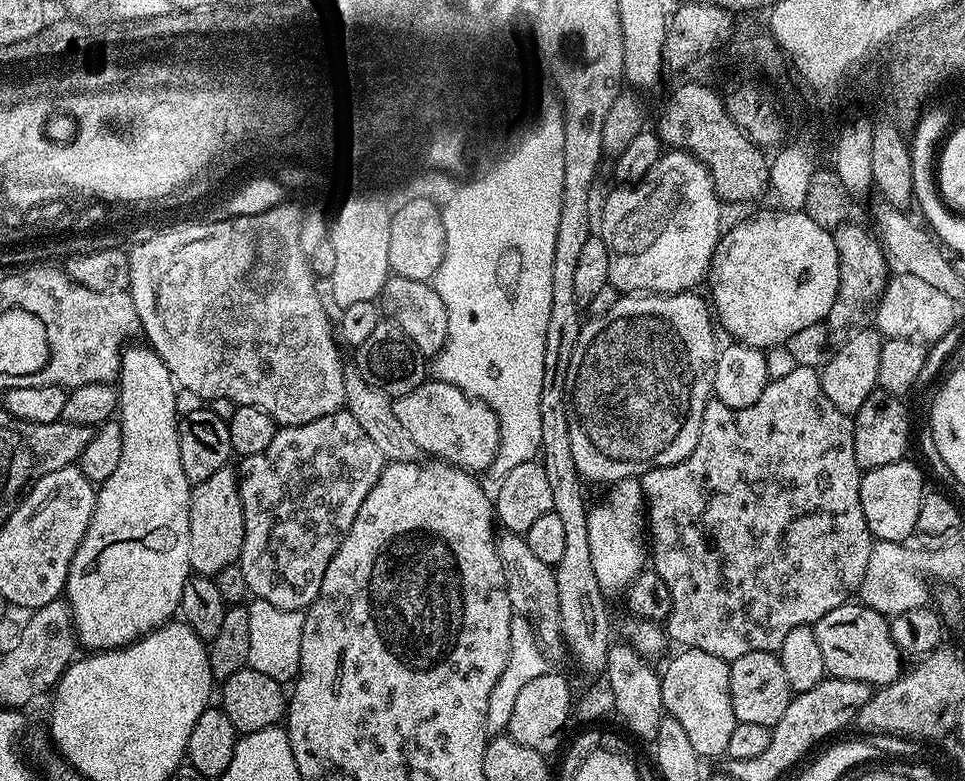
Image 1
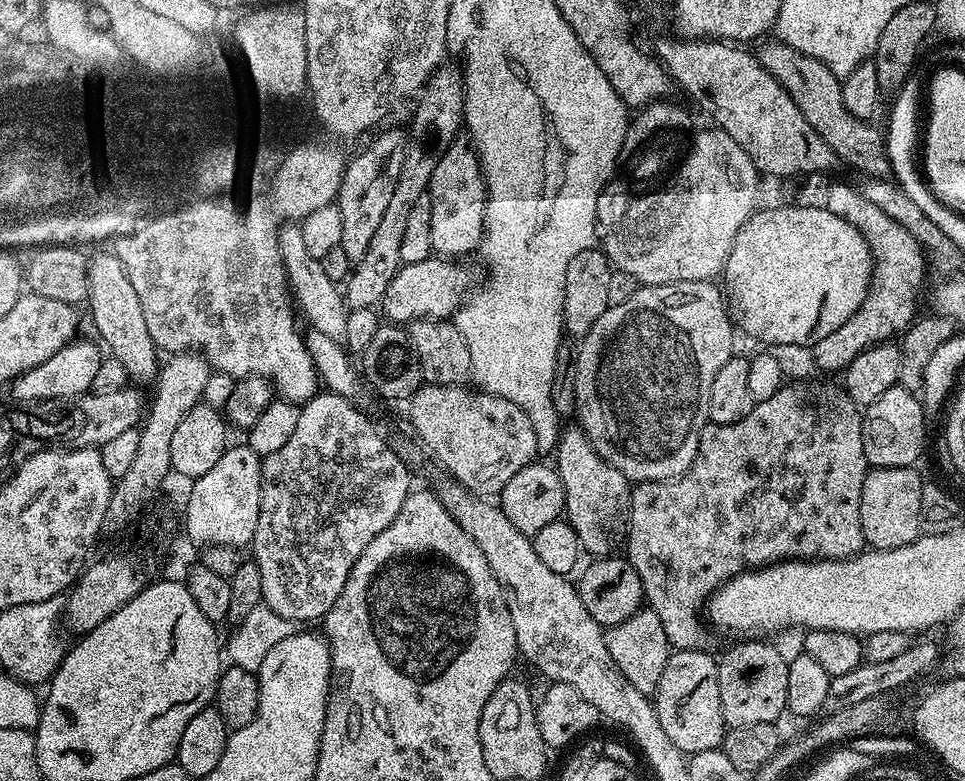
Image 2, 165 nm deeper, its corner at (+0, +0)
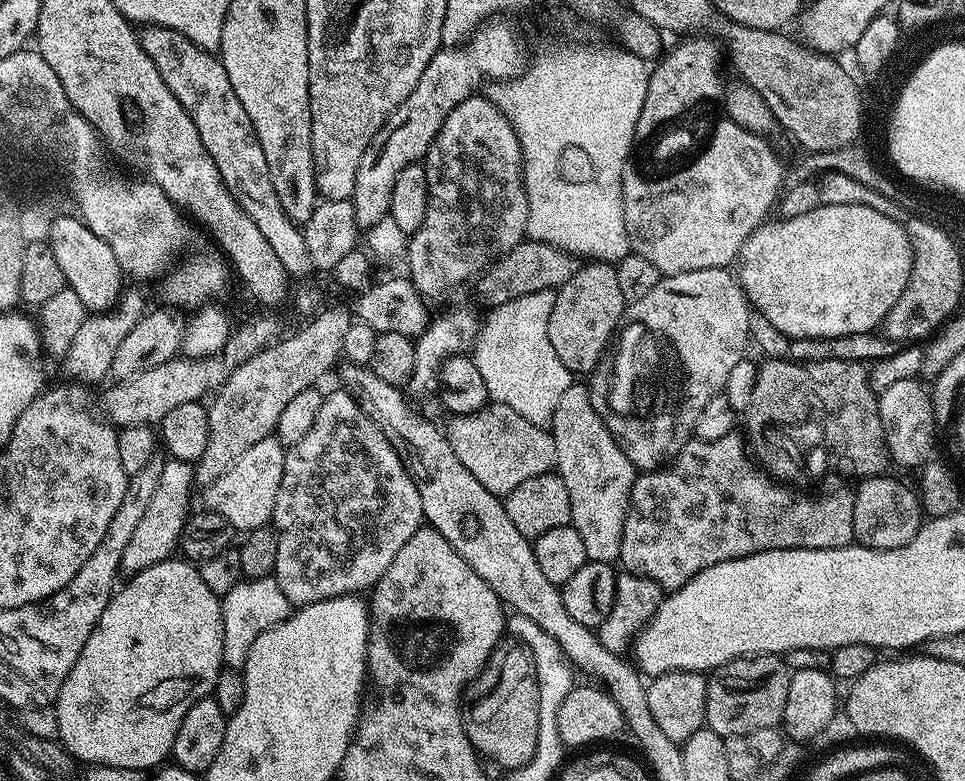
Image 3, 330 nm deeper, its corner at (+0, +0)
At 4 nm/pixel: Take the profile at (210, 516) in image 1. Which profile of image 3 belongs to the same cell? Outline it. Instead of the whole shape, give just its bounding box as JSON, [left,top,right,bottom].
[203,435,285,534]

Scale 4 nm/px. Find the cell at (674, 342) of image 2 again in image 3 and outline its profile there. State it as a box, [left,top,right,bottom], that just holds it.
[608,268,753,470]

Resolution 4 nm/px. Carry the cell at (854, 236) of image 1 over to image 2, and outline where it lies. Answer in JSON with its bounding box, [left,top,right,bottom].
[811,183,926,373]

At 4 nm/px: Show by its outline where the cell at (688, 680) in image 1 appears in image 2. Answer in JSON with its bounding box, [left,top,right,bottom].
[654,650,726,754]

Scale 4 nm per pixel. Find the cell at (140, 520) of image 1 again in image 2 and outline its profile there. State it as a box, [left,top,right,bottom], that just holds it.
[90,278,158,386]

